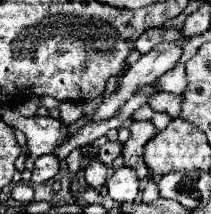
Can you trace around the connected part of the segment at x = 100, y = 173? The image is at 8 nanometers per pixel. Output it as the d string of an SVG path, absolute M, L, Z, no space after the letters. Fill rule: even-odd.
M93 159L93 163L85 169L83 177L85 177L85 181L87 181L89 187L93 187L93 189L101 187L107 181L107 167L99 159Z

